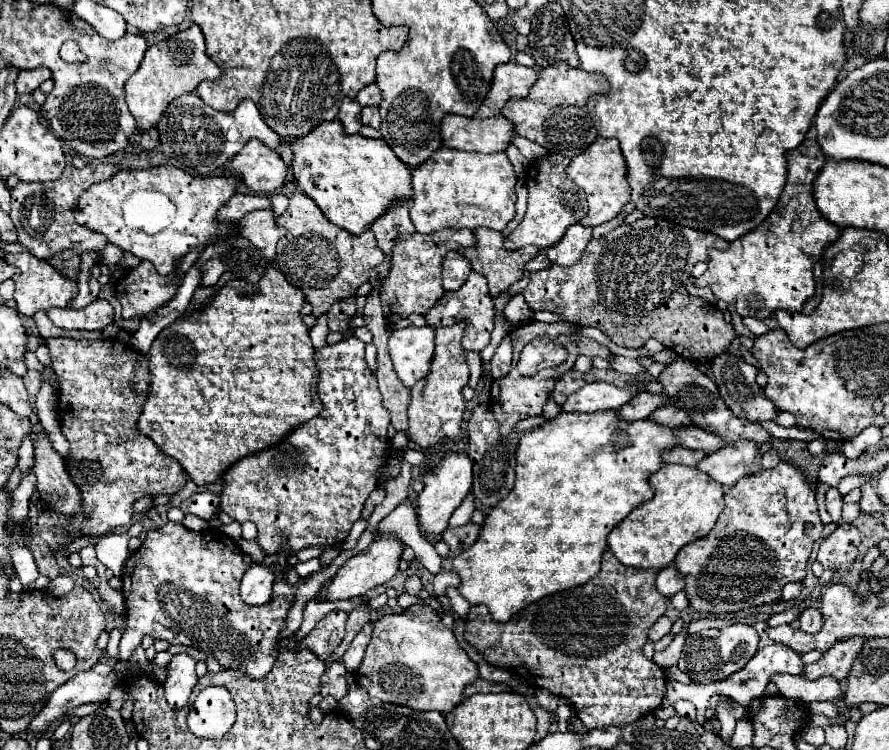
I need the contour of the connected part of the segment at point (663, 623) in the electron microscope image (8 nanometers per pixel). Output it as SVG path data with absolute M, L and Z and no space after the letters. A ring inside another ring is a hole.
M661 616L661 618L653 624L653 628L651 628L651 632L649 632L649 640L657 642L661 636L665 636L665 634L671 632L671 626L673 626L673 622L671 622L667 616Z

